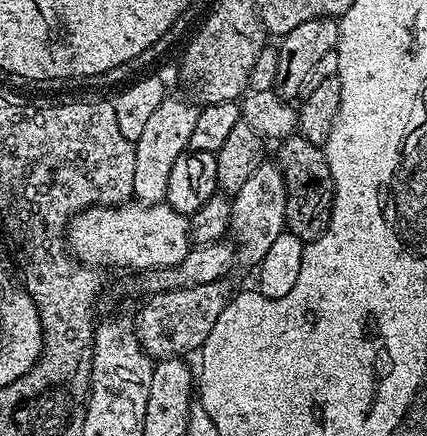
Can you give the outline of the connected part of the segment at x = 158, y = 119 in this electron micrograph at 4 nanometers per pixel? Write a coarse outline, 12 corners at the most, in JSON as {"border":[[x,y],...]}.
{"border":[[169,94],[134,141],[135,196],[159,202],[200,105]]}

